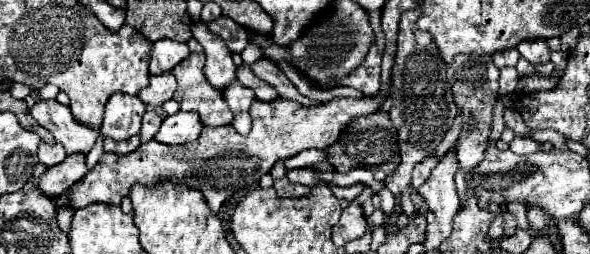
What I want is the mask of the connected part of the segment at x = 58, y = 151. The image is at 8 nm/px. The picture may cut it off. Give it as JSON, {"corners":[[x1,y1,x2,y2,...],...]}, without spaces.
{"corners":[[41,142,41,146,39,146,39,160,41,160,41,164,47,166,47,168,59,164,65,156,67,156,67,154,65,154,65,148,63,148,61,144,49,146,49,144]]}

